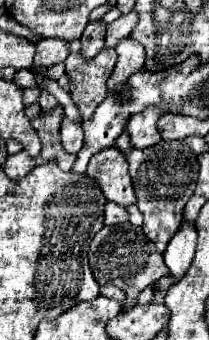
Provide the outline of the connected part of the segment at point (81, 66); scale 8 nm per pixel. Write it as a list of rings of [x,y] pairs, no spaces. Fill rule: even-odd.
[[[102,49],[92,59],[84,59],[82,55],[70,55],[66,59],[66,75],[70,77],[70,97],[78,105],[84,119],[90,119],[96,107],[104,101],[108,93],[106,81],[114,65],[114,49]]]

